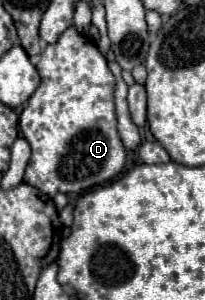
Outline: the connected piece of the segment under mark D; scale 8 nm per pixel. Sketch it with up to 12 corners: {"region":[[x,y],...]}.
{"region":[[68,28],[20,114],[48,196],[122,172],[116,80]]}

